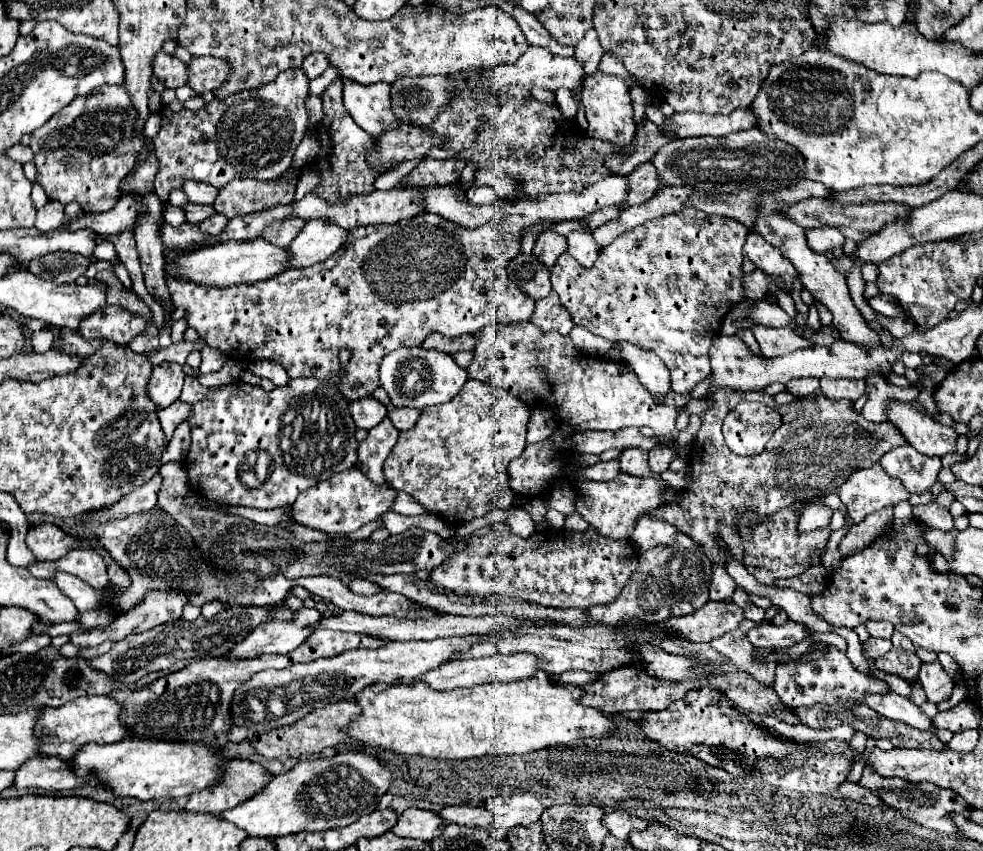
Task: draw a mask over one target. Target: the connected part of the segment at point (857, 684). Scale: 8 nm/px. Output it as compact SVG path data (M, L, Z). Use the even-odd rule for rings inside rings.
M810 645L812 649L818 647L830 647L830 651L826 653L826 657L812 661L812 663L804 663L804 665L778 665L776 667L776 683L774 683L774 691L778 693L778 697L782 699L784 705L788 707L810 707L810 705L828 705L828 703L844 703L844 705L852 705L852 703L860 703L864 693L886 693L890 687L880 681L880 679L870 679L866 675L862 675L860 671L856 671L850 663L850 659L846 657L844 651L838 651L834 645Z

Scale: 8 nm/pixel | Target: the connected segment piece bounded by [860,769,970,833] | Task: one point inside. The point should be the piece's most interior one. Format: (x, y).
(928, 805)

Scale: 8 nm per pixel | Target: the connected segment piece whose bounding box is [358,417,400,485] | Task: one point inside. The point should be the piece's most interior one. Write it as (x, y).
(371, 454)

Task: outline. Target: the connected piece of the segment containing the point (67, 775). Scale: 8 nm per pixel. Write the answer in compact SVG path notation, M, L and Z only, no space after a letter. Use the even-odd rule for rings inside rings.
M32 757L16 769L14 787L40 787L46 791L64 791L90 783L92 777L74 777L70 763L58 757Z

